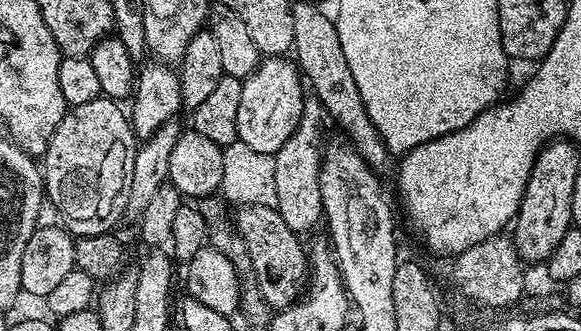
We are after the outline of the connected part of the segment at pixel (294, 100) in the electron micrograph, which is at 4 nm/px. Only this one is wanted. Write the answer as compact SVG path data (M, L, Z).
M269 56L260 59L259 64L252 73L243 80L241 90L241 103L237 109L237 138L258 153L274 156L285 142L289 142L289 134L297 130L297 122L301 122L301 110L305 93L305 80L301 75L296 61L287 56Z

